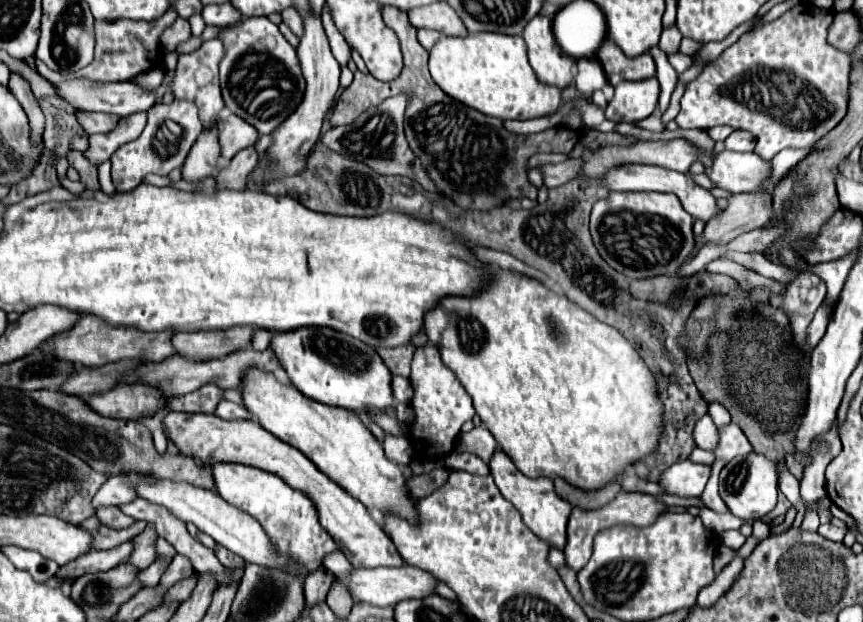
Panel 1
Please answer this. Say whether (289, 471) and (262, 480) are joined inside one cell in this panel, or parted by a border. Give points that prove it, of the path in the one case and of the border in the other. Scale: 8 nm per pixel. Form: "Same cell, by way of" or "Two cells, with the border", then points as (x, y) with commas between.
Two cells, with the border (211, 468), (219, 462), (239, 463), (278, 475), (290, 487), (306, 493), (316, 504), (320, 525), (333, 538)

